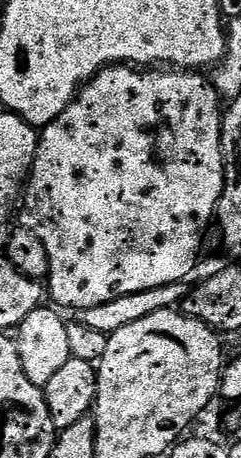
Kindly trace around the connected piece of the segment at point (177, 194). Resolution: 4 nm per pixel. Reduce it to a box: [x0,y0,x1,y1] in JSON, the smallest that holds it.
[19,64,225,312]

